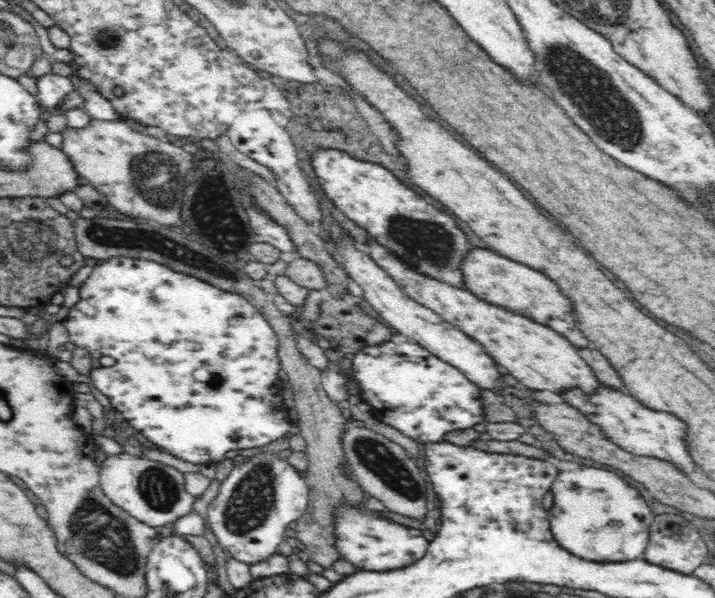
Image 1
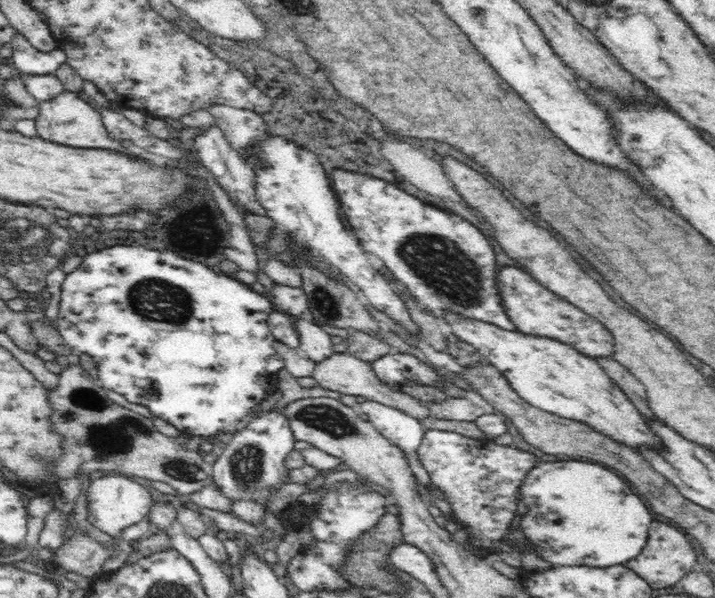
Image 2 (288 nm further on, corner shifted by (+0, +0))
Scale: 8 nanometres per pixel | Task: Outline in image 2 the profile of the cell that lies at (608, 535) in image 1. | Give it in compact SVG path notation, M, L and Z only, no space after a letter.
M582 460L540 462L532 470L530 474L526 474L522 484L522 500L528 506L528 512L522 516L522 526L526 526L522 528L522 532L526 534L528 542L534 542L542 560L552 564L606 568L614 564L624 564L640 554L640 550L648 542L650 524L654 520L648 506L636 494L632 494L632 490L616 474L598 464Z

